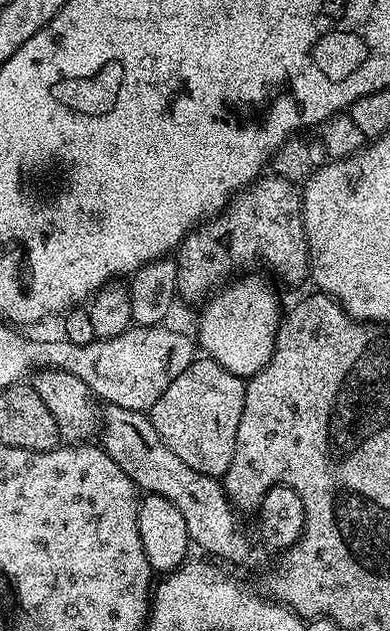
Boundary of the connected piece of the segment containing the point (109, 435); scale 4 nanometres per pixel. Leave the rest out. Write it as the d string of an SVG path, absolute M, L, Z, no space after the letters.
M107 405L101 413L102 437L102 449L107 452L109 459L113 459L113 463L117 463L117 467L121 467L121 471L125 471L125 475L129 475L129 479L136 489L147 495L153 493L161 495L165 499L169 499L169 503L173 503L173 507L177 507L177 511L181 511L187 524L187 534L196 546L199 544L205 552L212 553L213 556L220 557L223 561L233 561L237 565L247 565L250 561L258 559L259 553L251 546L251 541L247 538L242 523L239 522L240 514L233 508L227 492L223 490L222 480L205 475L201 471L193 471L193 467L189 467L189 463L185 463L179 456L173 455L173 451L169 451L169 447L161 439L157 427L153 427L147 413L129 411L129 407Z

